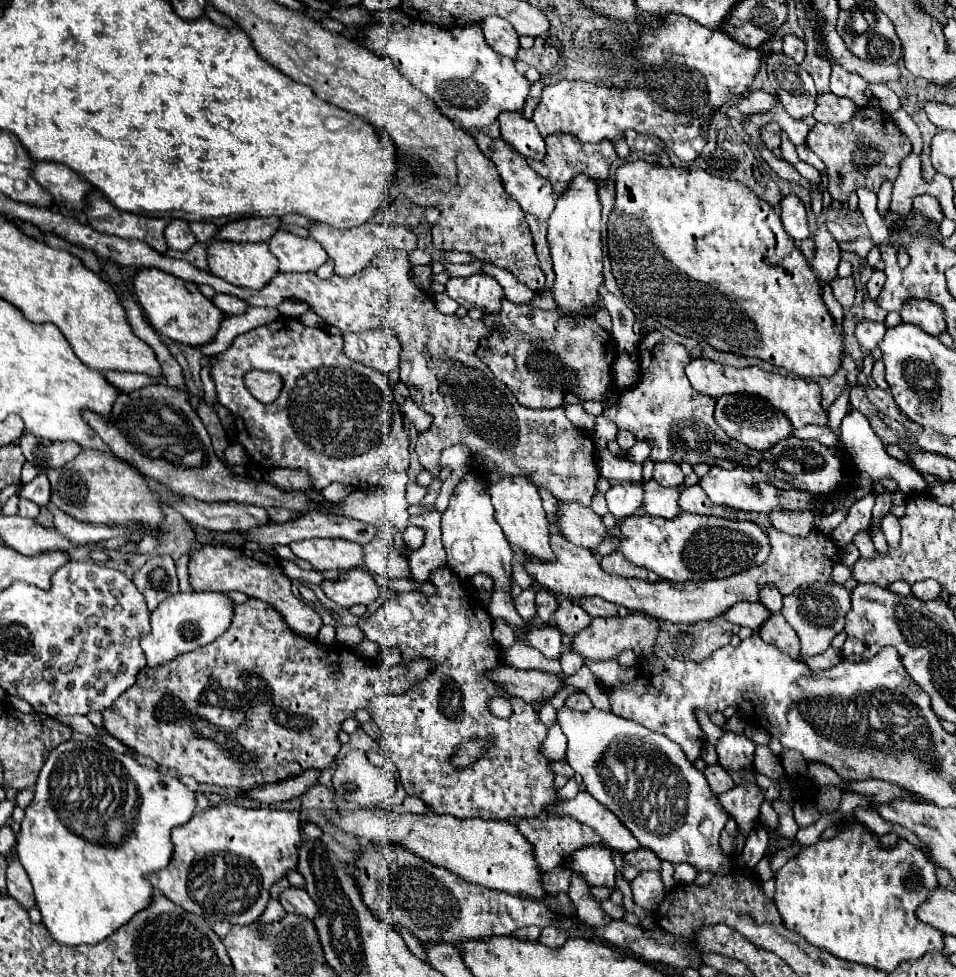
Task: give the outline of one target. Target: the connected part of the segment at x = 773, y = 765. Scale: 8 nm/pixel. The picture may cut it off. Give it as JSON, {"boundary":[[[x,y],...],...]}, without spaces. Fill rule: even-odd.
{"boundary":[[[756,747],[756,757],[754,757],[754,769],[768,777],[774,779],[774,775],[784,775],[784,769],[780,765],[780,759],[772,755],[768,747]]]}

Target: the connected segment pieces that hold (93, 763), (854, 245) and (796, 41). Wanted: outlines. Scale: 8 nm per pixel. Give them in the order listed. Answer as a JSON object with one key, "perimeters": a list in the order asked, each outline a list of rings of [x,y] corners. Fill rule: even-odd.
{"perimeters":[[[[70,739],[66,743],[60,743],[56,749],[50,751],[38,781],[36,781],[36,789],[34,789],[34,799],[32,803],[26,807],[26,815],[20,823],[20,833],[16,835],[16,857],[22,863],[22,867],[26,869],[32,889],[34,889],[34,897],[36,897],[36,907],[42,915],[42,925],[48,929],[48,933],[62,945],[84,945],[84,943],[100,943],[102,939],[106,939],[108,935],[112,935],[118,927],[122,927],[124,923],[130,921],[130,917],[138,911],[142,911],[150,899],[152,899],[152,887],[146,881],[148,873],[160,871],[168,865],[170,857],[172,857],[172,841],[170,841],[170,829],[176,825],[186,823],[196,807],[196,799],[194,799],[194,791],[190,787],[186,787],[180,779],[170,777],[166,773],[160,773],[158,769],[148,769],[144,765],[140,765],[132,755],[118,755],[112,749],[108,749],[104,743],[96,741],[96,739]],[[106,819],[114,821],[116,831],[108,833],[106,831]]],[[[858,237],[853,242],[841,242],[839,243],[840,250],[855,252],[861,257],[865,258],[870,251],[874,247],[874,243],[870,237]]],[[[784,35],[782,37],[782,51],[792,57],[796,63],[802,63],[806,57],[806,45],[800,37],[796,35]]]]}

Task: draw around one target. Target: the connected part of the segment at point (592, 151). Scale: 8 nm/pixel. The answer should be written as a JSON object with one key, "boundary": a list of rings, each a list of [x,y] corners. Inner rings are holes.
{"boundary":[[[554,133],[548,137],[548,151],[546,157],[542,161],[530,161],[530,165],[542,175],[548,177],[554,191],[562,193],[568,189],[568,183],[578,175],[584,173],[588,177],[592,177],[596,183],[602,183],[608,179],[608,169],[612,165],[612,161],[616,159],[616,151],[614,145],[610,141],[600,141],[596,145],[592,143],[580,143],[576,137],[572,135],[564,135],[564,133]]]}

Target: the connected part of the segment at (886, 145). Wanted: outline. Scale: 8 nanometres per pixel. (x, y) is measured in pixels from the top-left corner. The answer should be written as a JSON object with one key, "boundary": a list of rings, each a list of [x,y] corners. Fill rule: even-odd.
{"boundary":[[[864,107],[860,109],[850,123],[842,125],[842,127],[834,127],[834,125],[822,125],[816,123],[812,127],[812,131],[808,133],[806,145],[810,151],[814,151],[826,165],[828,171],[828,193],[838,199],[838,201],[846,201],[848,195],[852,191],[856,191],[860,185],[864,185],[866,189],[878,189],[882,179],[884,181],[894,181],[898,175],[898,165],[900,161],[912,151],[912,145],[908,141],[906,135],[900,133],[900,129],[890,121],[890,115],[882,109],[870,109]],[[856,147],[872,147],[878,149],[880,153],[880,161],[868,169],[858,169],[852,167],[852,155],[856,153]]]}

